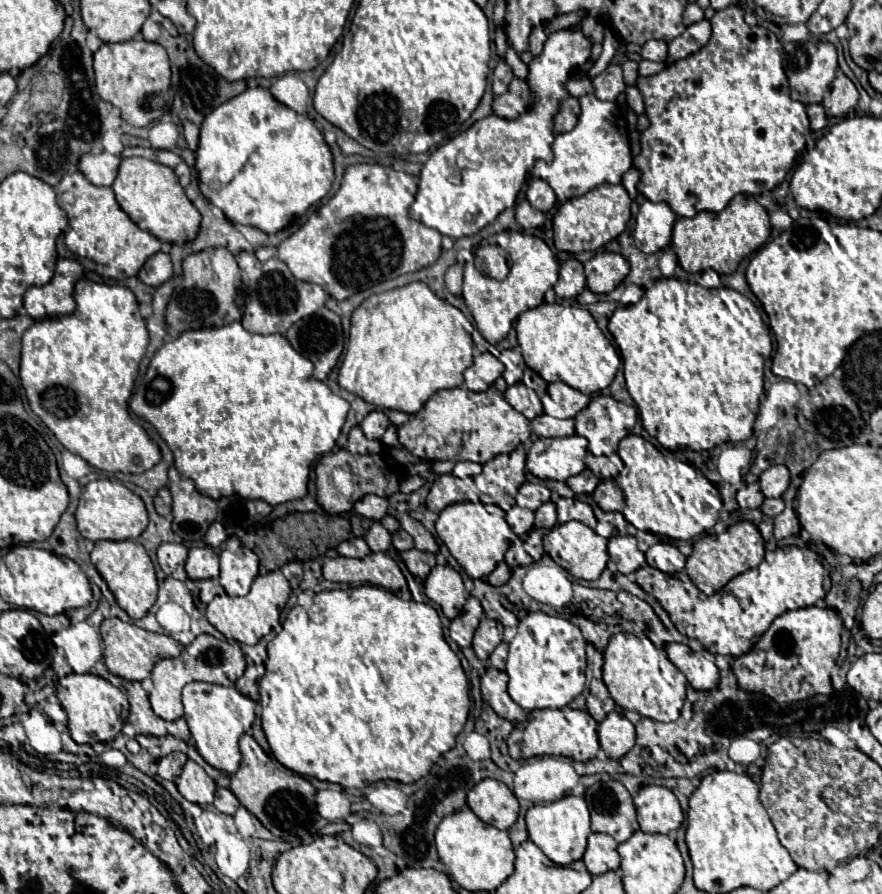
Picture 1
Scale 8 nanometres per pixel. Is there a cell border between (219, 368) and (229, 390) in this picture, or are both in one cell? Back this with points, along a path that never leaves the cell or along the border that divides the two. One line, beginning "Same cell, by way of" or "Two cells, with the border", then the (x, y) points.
Same cell, by way of (236, 379)

